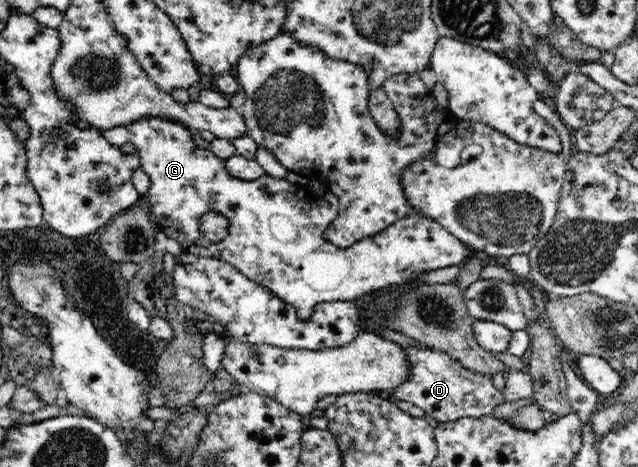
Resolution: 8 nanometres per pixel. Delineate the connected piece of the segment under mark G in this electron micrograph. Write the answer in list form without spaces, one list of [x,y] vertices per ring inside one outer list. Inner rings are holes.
[[[152,115],[151,117],[145,117],[137,119],[136,122],[125,123],[124,126],[116,126],[116,128],[110,128],[103,132],[104,137],[108,141],[115,143],[116,146],[126,144],[134,144],[135,150],[138,150],[141,169],[150,177],[151,185],[147,192],[143,195],[144,200],[147,201],[148,206],[151,208],[151,212],[156,216],[158,226],[164,232],[168,238],[176,240],[182,250],[188,253],[197,254],[203,257],[218,256],[223,259],[224,262],[229,262],[232,266],[235,266],[246,278],[252,279],[254,282],[260,283],[268,290],[272,291],[278,298],[283,299],[284,302],[292,303],[298,312],[307,316],[312,312],[313,307],[320,302],[338,302],[340,300],[354,301],[356,298],[367,297],[369,295],[378,294],[381,290],[404,290],[404,286],[416,286],[416,282],[424,282],[424,278],[428,278],[428,274],[436,274],[436,270],[448,270],[448,266],[461,266],[461,262],[467,260],[474,250],[464,245],[459,239],[456,239],[446,228],[444,228],[439,222],[436,222],[428,217],[422,218],[421,214],[408,214],[404,218],[397,219],[396,222],[390,224],[371,236],[362,238],[359,242],[348,248],[340,248],[336,245],[330,245],[325,241],[326,230],[328,226],[332,224],[333,219],[339,214],[340,202],[339,198],[330,191],[325,185],[318,184],[315,188],[309,188],[307,185],[299,186],[289,183],[286,178],[274,178],[270,174],[264,174],[253,180],[242,180],[231,175],[226,169],[224,164],[225,159],[218,158],[209,148],[207,150],[200,149],[188,130],[188,127],[182,123],[174,122],[171,119],[162,119],[158,115]],[[206,212],[217,212],[223,214],[228,218],[229,232],[228,236],[222,240],[222,242],[211,242],[207,240],[200,231],[200,218],[206,214]]]

